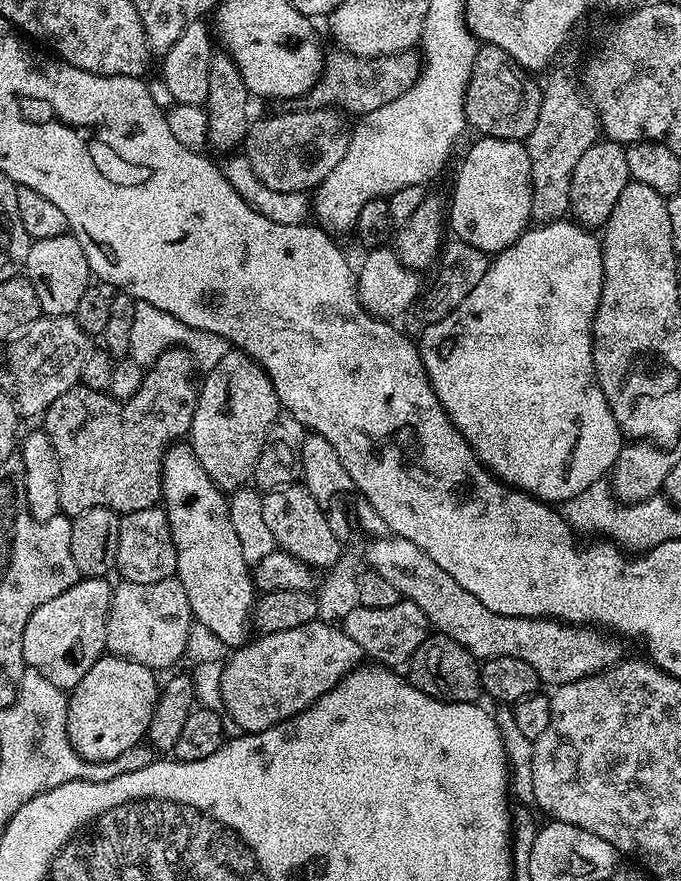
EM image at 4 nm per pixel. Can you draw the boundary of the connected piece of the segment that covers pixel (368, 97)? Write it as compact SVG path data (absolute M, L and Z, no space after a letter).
M336 50L327 57L324 73L320 81L302 98L304 108L333 108L341 113L363 114L370 110L378 110L378 106L386 106L386 102L394 102L420 76L422 60L415 51L398 52L394 56L352 56L349 52Z

